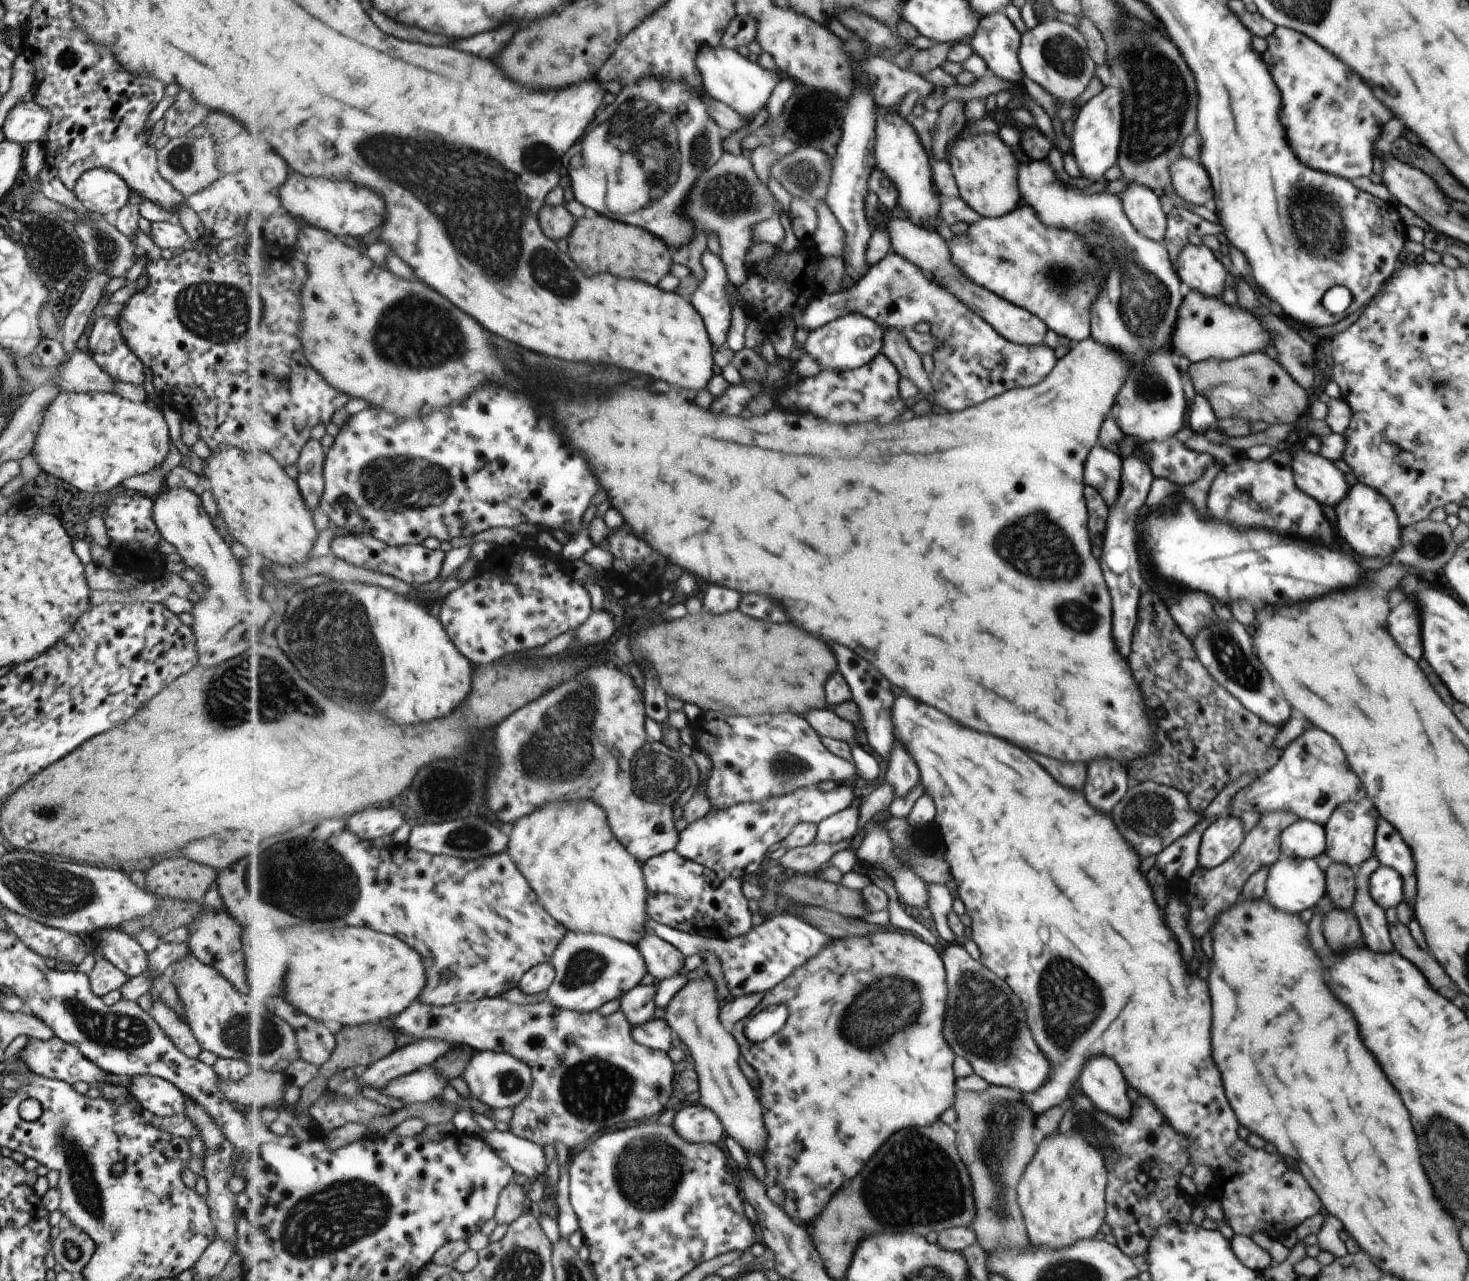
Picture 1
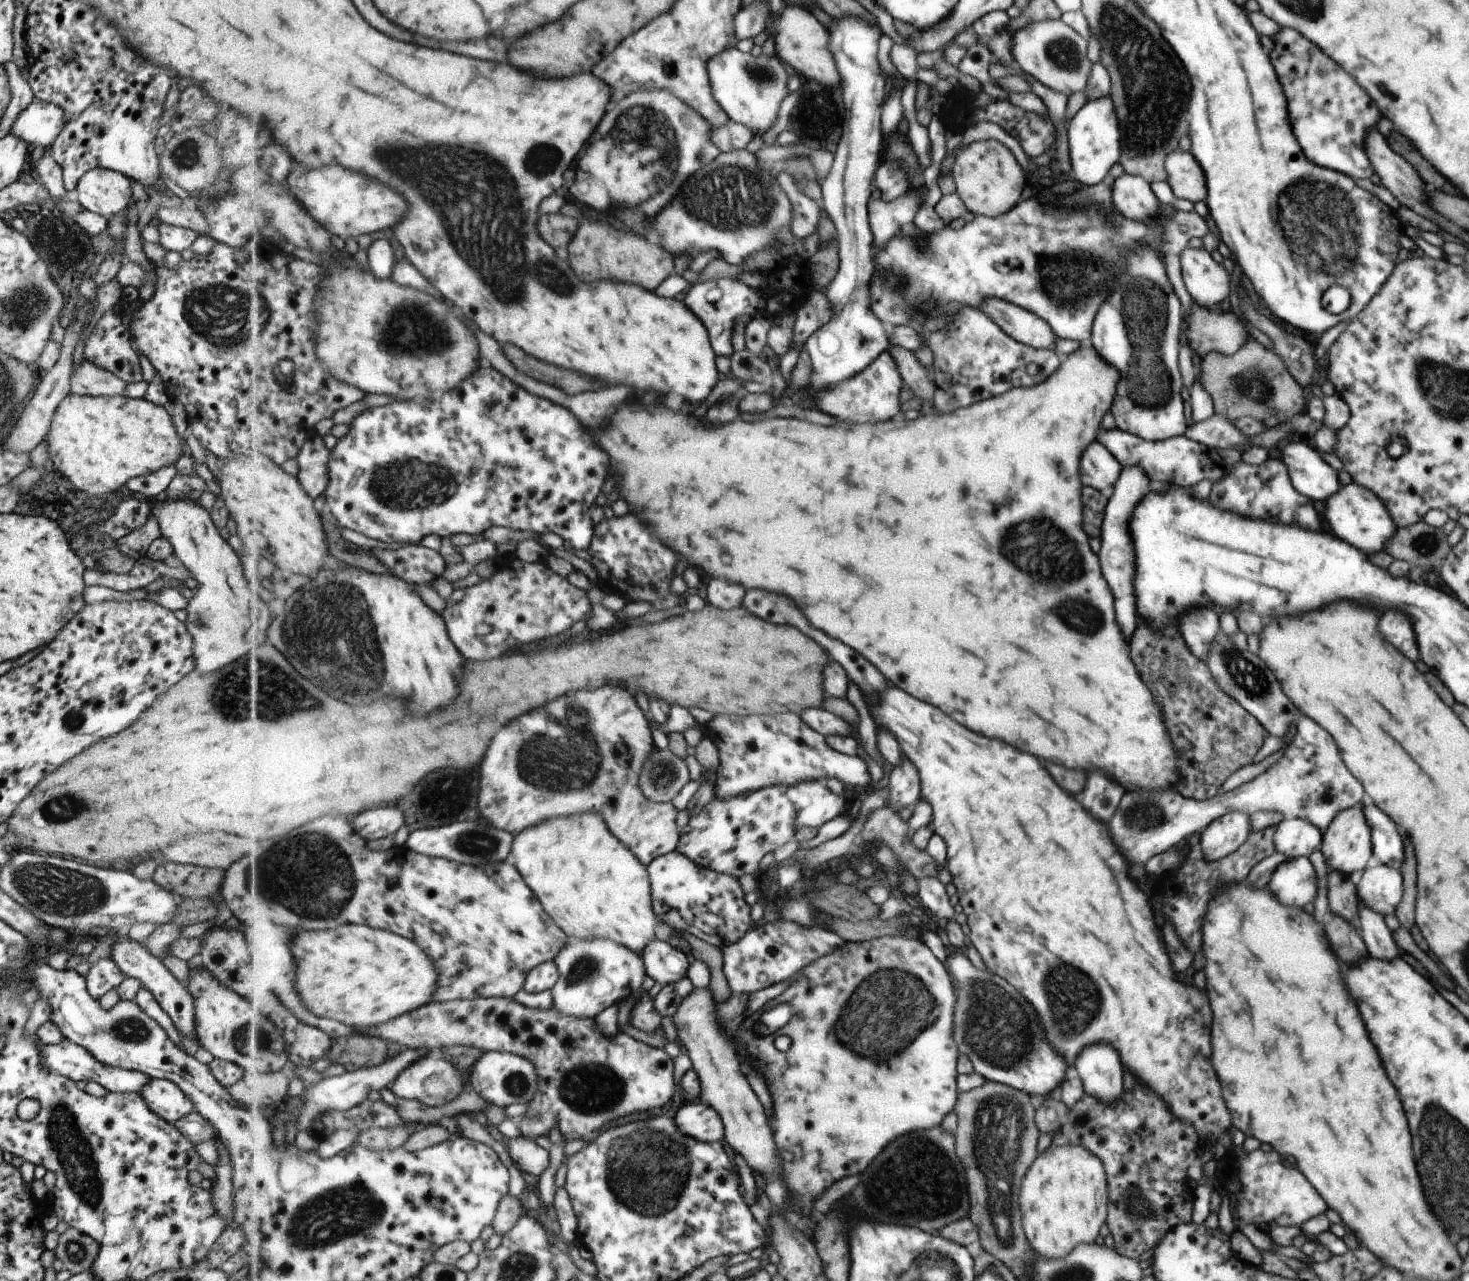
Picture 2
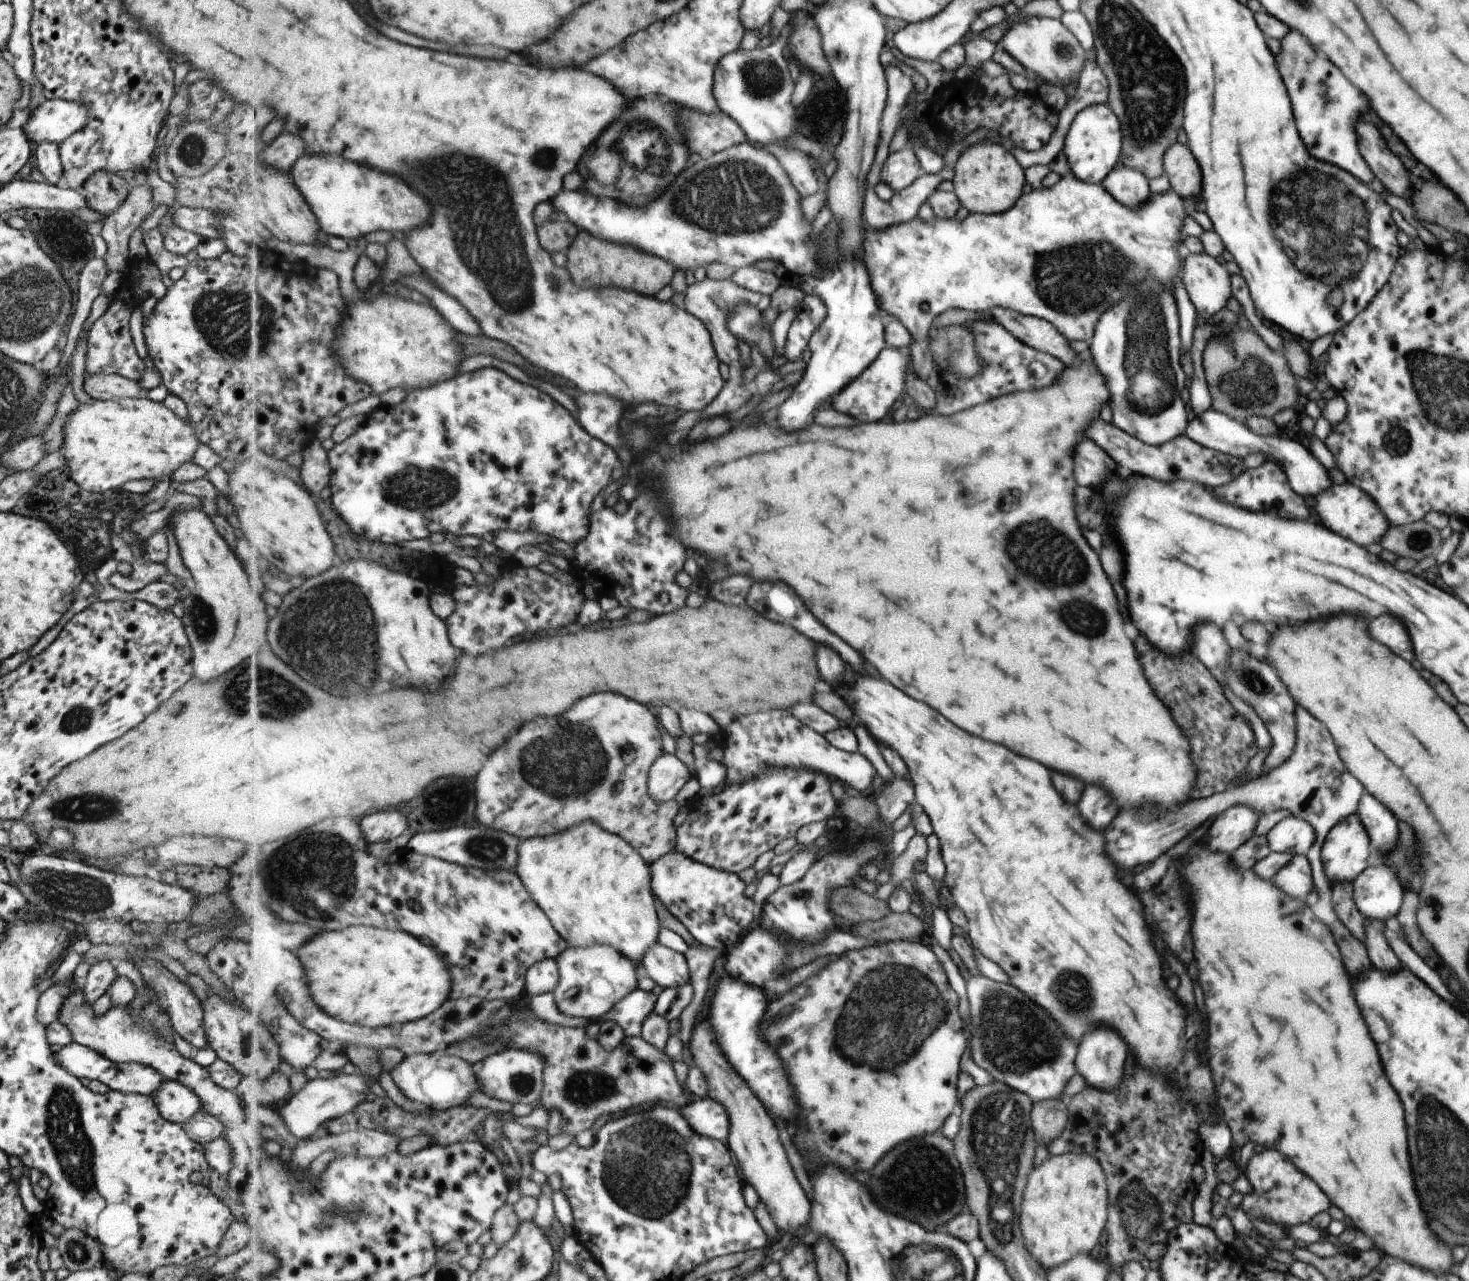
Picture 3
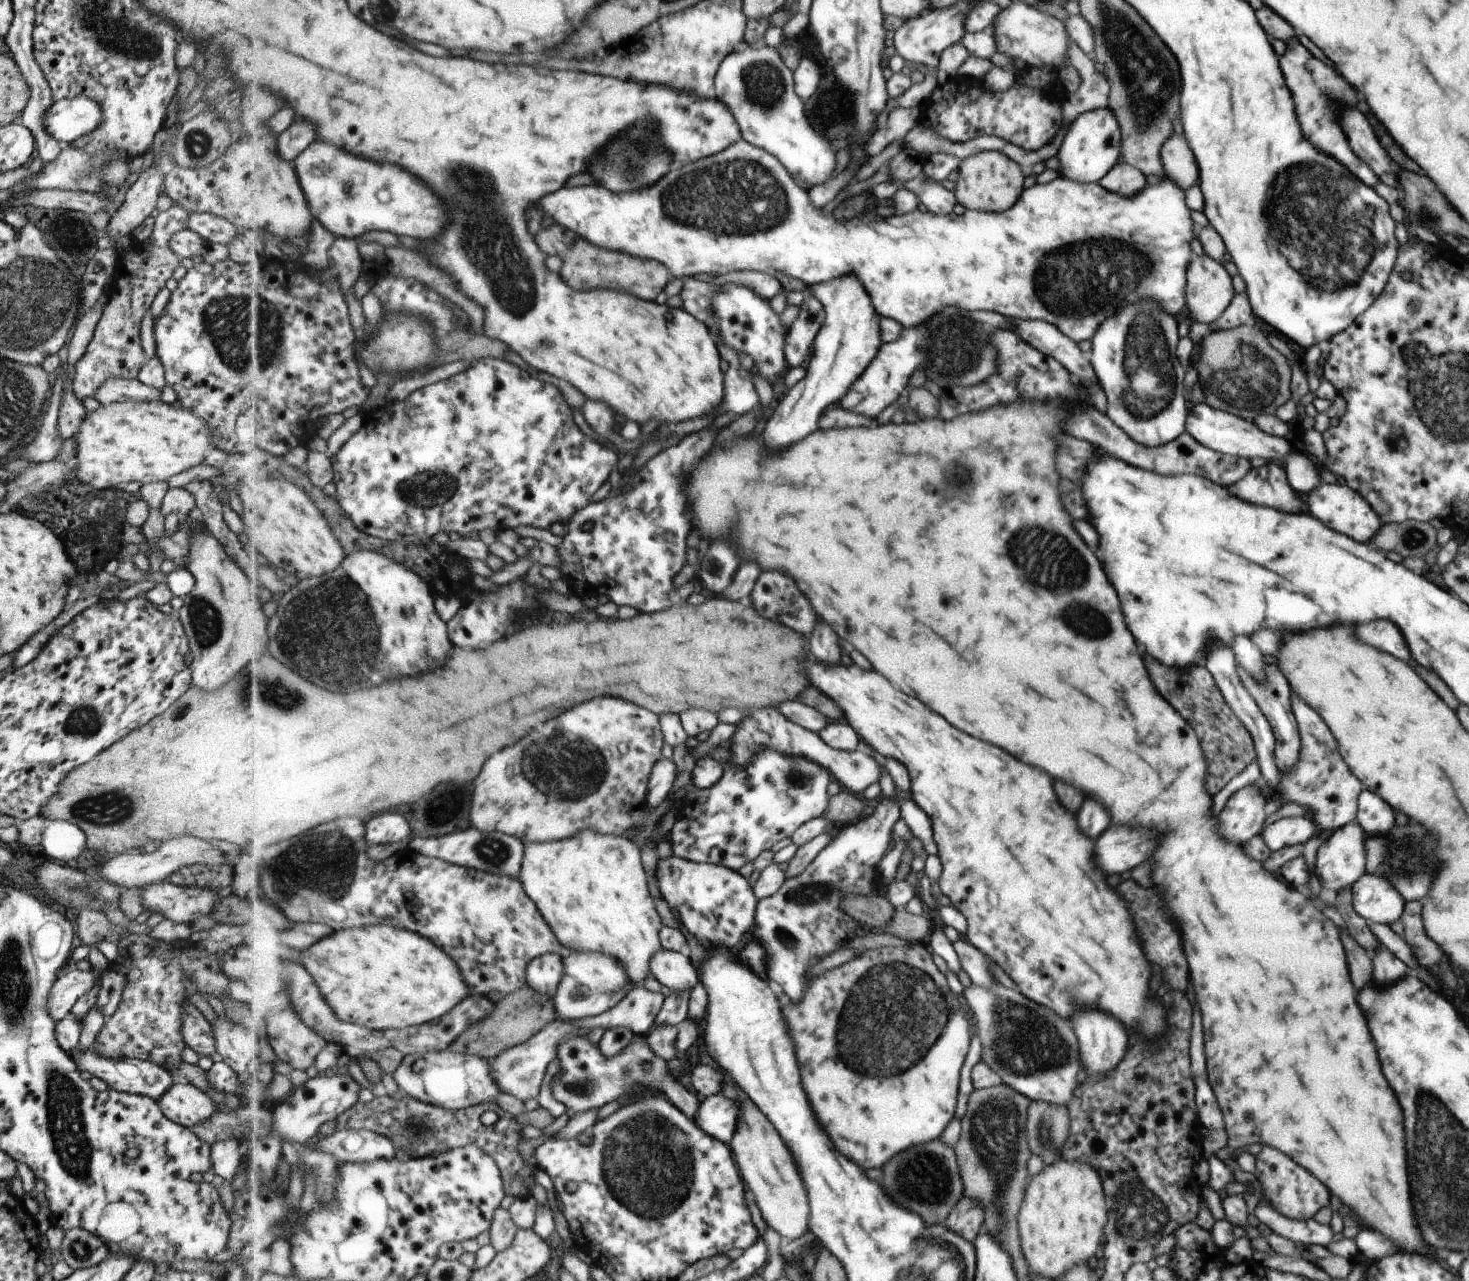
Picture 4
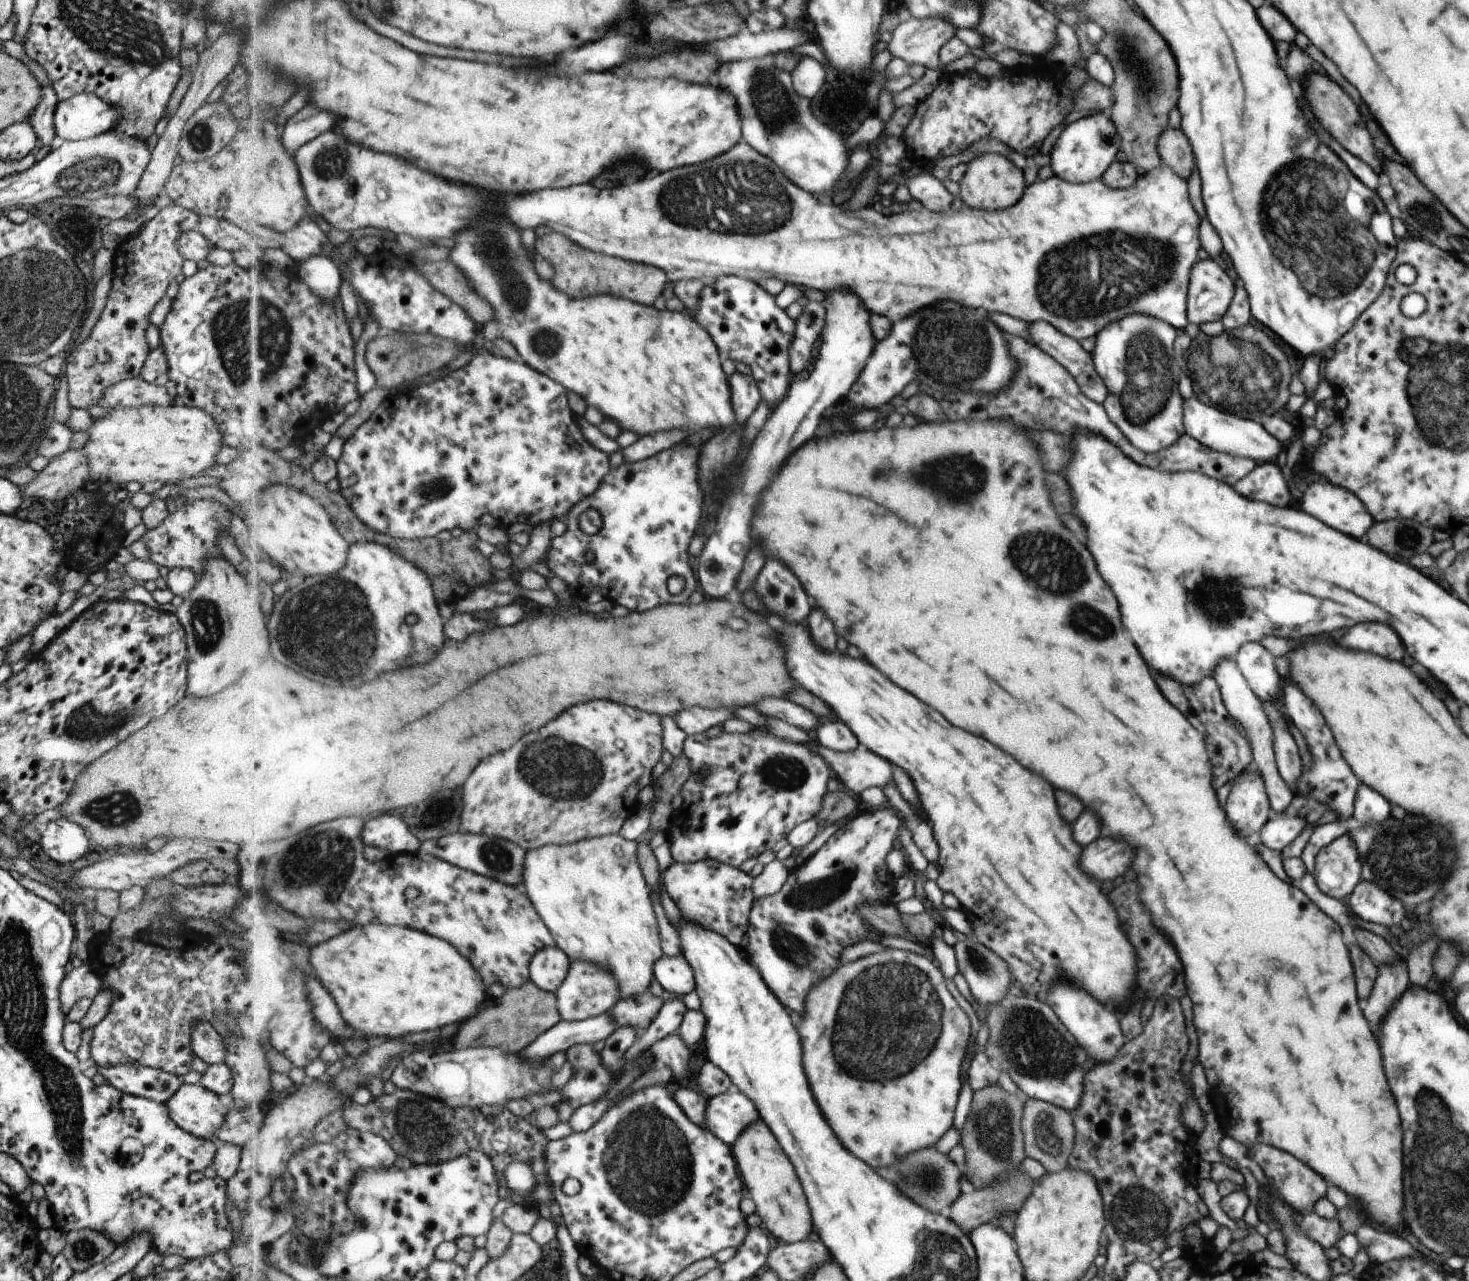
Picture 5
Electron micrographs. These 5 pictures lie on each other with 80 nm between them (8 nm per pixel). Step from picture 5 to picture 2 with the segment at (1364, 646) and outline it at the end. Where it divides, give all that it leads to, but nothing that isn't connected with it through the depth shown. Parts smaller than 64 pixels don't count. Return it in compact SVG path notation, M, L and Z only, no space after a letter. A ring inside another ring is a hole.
M1387 610L1383 614L1383 618L1381 618L1381 636L1385 636L1385 640L1389 640L1389 644L1397 646L1397 650L1401 650L1411 662L1415 662L1419 658L1411 622L1403 612Z

